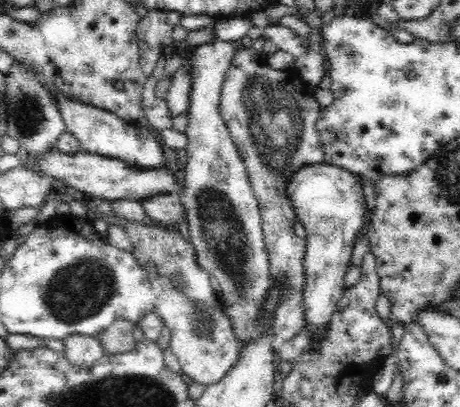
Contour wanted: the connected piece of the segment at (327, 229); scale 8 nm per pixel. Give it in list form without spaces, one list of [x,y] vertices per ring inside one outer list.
[[[325,163],[304,167],[300,172],[294,174],[293,178],[289,180],[287,195],[292,201],[297,220],[302,223],[307,234],[303,260],[305,270],[303,295],[305,296],[306,323],[298,330],[298,334],[294,338],[276,345],[276,355],[280,358],[279,361],[294,362],[302,354],[302,350],[322,332],[322,328],[326,328],[326,322],[330,320],[330,316],[335,312],[345,289],[354,286],[362,278],[364,272],[362,267],[352,266],[350,261],[356,240],[365,232],[368,210],[362,195],[362,186],[353,178],[353,174]]]

